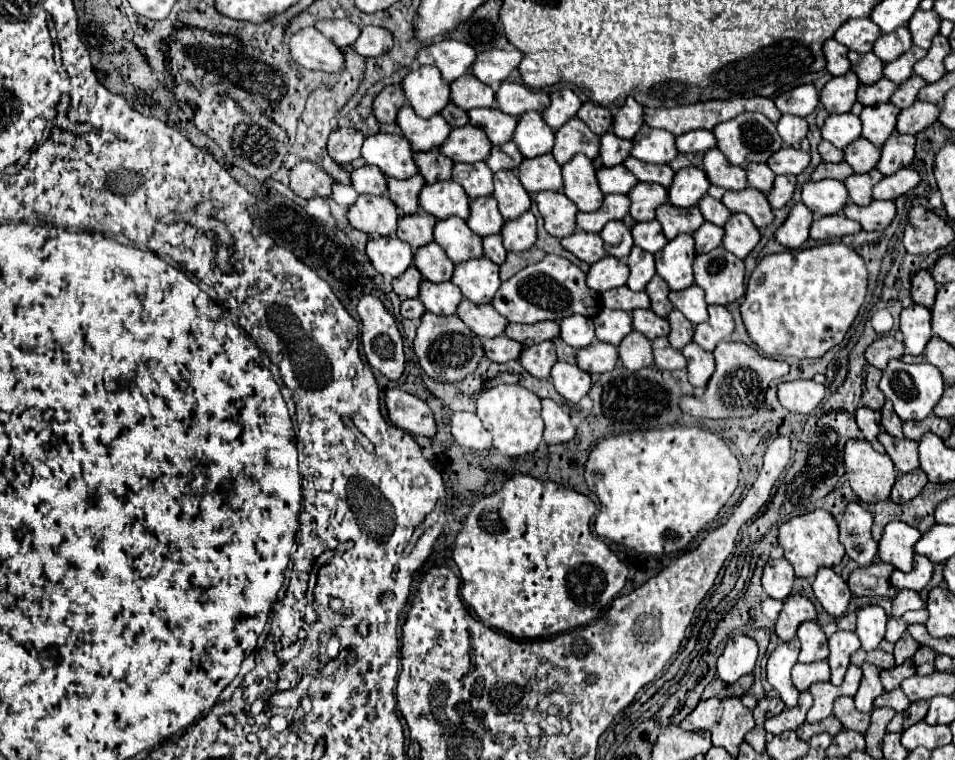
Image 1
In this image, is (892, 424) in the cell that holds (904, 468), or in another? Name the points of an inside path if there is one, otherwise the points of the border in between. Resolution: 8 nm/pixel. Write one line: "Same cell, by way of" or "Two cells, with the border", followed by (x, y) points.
Two cells, with the border (883, 429), (886, 432), (888, 432), (888, 434), (894, 436), (894, 438), (904, 439), (905, 437)

